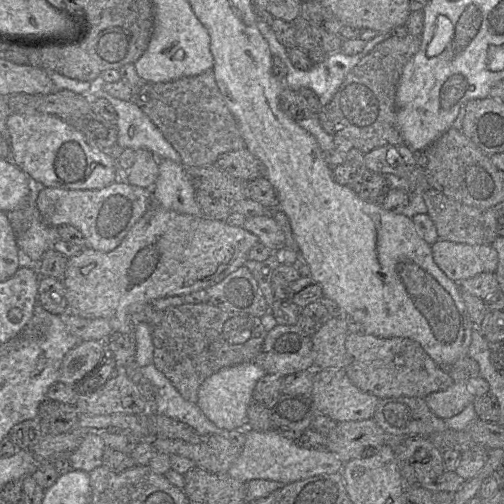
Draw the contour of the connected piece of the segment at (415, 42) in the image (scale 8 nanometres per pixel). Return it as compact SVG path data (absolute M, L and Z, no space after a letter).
M411 34L402 38L390 35L376 45L346 75L331 102L321 107L317 117L322 128L332 136L342 136L348 139L353 147L364 154L382 146L403 144L404 139L396 120L396 91L404 66L419 51L420 46L421 36Z

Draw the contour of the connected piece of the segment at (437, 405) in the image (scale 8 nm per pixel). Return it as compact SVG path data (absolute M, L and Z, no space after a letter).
M454 382L447 389L433 392L424 399L433 413L445 420L459 414L473 403L474 398L466 382Z

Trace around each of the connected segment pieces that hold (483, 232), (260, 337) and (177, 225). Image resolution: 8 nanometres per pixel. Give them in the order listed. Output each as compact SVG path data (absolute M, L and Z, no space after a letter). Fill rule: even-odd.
M435 189L422 193L427 214L435 224L438 238L465 244L492 244L497 234L497 216L491 208L478 208L457 201Z
M209 302L183 303L163 311L161 321L152 326L153 362L187 401L196 403L201 384L217 371L245 362L253 362L259 353L267 331L261 319L245 312L222 310Z
M151 200L151 207L132 226L121 243L110 252L100 252L85 247L80 254L67 260L63 284L68 311L83 318L105 319L114 332L133 334L130 305L150 304L167 296L185 296L207 289L243 266L250 249L259 238L242 226L232 226L225 221L206 216L194 216L168 210Z

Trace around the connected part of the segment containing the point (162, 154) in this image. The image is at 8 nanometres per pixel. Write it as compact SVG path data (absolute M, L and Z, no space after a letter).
M104 83L95 84L92 97L103 97L114 107L117 113L117 145L120 148L146 149L158 160L169 159L181 163L178 152L136 104L109 95L101 89L101 84Z

